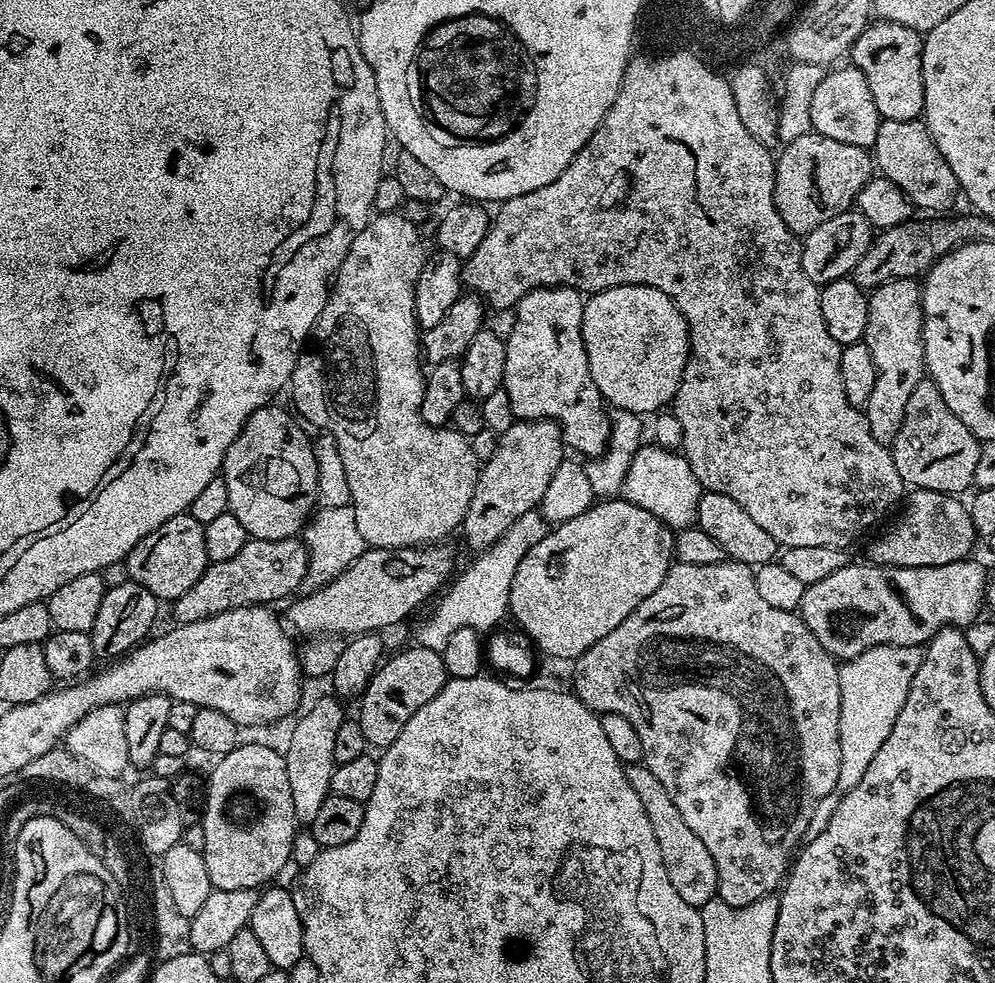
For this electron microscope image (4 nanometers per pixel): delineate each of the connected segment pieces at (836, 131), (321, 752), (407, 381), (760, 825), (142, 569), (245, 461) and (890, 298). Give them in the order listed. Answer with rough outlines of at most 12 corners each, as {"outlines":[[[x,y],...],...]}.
{"outlines":[[[862,70],[825,71],[812,131],[875,149],[882,117]],[[335,695],[295,717],[283,755],[296,818],[311,825],[332,792]],[[411,222],[354,238],[296,360],[368,548],[464,523],[482,467],[420,413]],[[737,560],[574,661],[741,908],[842,766],[840,664]],[[188,512],[146,534],[126,563],[157,601],[182,598],[210,563]],[[260,408],[226,450],[228,511],[293,539],[317,507],[313,441]],[[915,279],[871,289],[862,343],[874,358],[866,415],[892,445],[925,379]]]}

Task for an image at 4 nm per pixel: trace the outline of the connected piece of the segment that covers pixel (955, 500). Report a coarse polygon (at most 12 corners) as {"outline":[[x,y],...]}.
{"outline":[[913,489],[867,556],[891,568],[967,559],[978,533],[957,495]]}

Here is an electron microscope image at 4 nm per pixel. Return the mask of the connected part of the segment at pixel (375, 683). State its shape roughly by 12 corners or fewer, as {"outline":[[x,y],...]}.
{"outline":[[441,653],[389,655],[358,700],[362,734],[390,747],[450,678]]}

